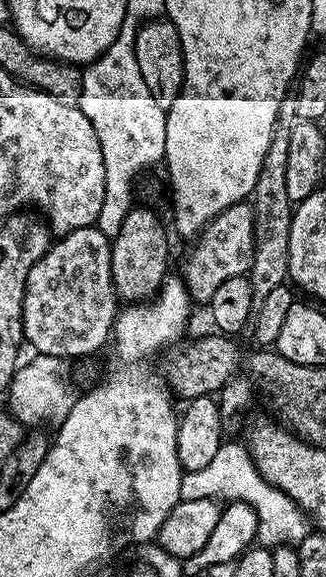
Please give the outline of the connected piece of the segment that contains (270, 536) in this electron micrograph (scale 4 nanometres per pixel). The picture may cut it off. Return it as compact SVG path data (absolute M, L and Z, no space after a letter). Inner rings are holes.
M227 440L217 450L208 467L197 469L195 472L185 472L182 476L181 500L197 500L214 498L224 503L244 502L257 514L259 531L257 542L260 547L274 548L276 546L298 547L299 543L309 533L309 519L292 498L285 496L273 484L269 484L259 474L246 443L239 440Z

